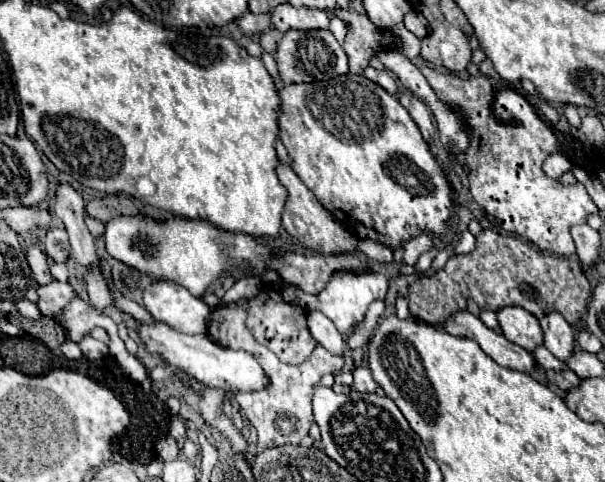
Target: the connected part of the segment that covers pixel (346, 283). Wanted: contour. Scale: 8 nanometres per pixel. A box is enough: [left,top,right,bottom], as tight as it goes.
[280,271,388,339]

